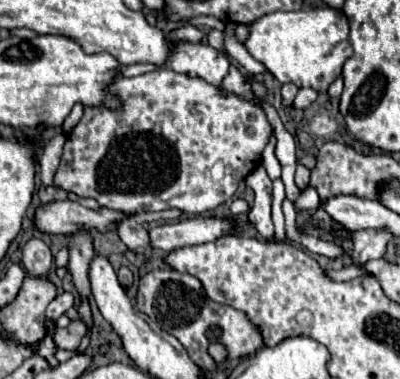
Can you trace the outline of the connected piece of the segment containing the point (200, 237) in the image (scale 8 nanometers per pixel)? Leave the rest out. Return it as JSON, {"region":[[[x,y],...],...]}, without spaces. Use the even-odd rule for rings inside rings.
{"region":[[[197,216],[189,220],[177,220],[173,224],[153,226],[149,230],[149,240],[151,240],[151,248],[171,252],[175,248],[217,240],[219,236],[229,234],[229,230],[231,224],[227,220]]]}

